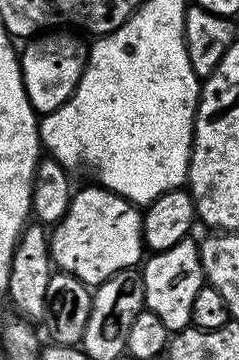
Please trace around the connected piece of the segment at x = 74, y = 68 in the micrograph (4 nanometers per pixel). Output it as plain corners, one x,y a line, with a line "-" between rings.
61,31
45,33
30,40
21,53
23,69
23,83
26,85
26,95
30,99
31,107
41,115
52,112
72,95
80,81
84,65
87,63
88,46
76,34

